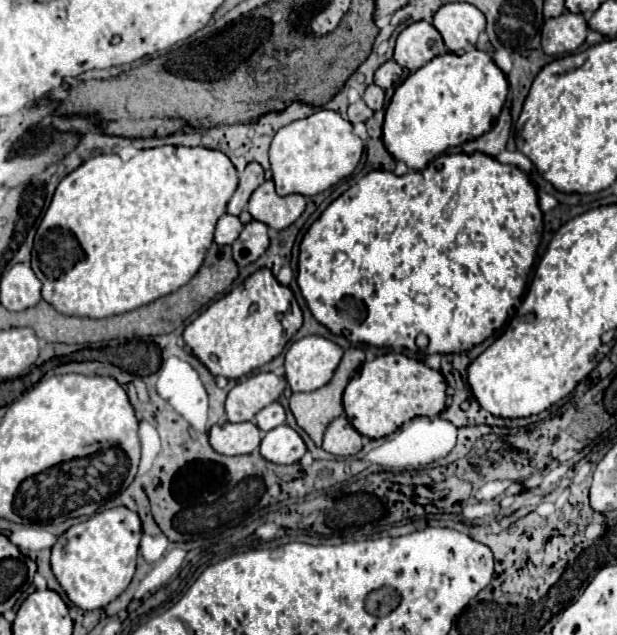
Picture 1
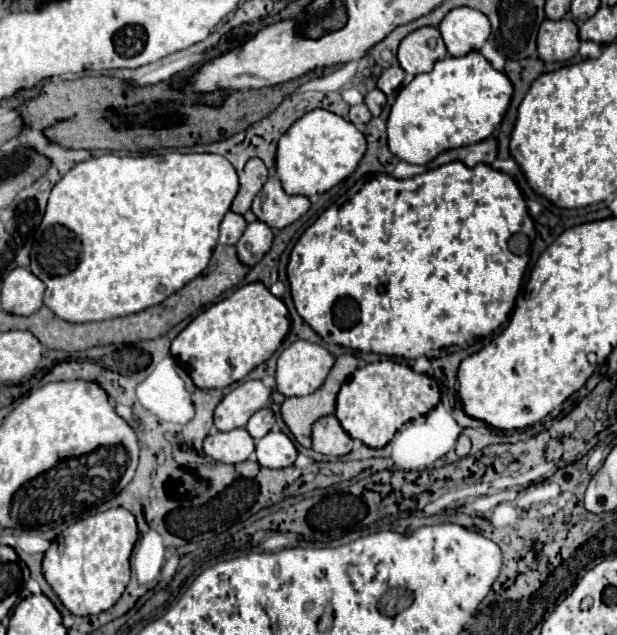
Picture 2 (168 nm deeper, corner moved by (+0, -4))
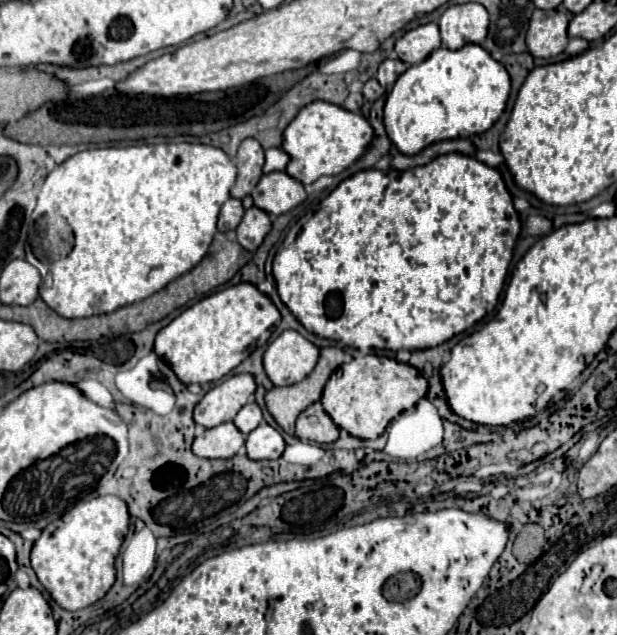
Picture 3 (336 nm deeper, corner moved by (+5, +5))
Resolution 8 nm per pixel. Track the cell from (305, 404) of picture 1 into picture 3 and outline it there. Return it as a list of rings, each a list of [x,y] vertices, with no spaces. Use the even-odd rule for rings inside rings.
[[[324,347],[320,349],[320,359],[314,371],[302,383],[294,383],[288,387],[272,387],[270,391],[266,391],[266,409],[288,435],[294,433],[294,423],[300,411],[322,397],[328,377],[342,363],[344,351],[340,347]]]

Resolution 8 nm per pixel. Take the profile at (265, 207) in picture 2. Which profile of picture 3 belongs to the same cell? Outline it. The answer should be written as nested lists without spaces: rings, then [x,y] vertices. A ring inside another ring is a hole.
[[[274,171],[262,175],[256,189],[252,191],[254,205],[270,215],[282,215],[298,207],[306,199],[306,189],[286,171]]]

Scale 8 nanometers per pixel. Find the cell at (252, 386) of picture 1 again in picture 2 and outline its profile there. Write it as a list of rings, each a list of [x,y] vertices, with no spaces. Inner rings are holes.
[[[249,379],[233,388],[215,410],[215,426],[223,432],[235,430],[247,424],[247,420],[269,404],[273,388],[267,388],[261,380]]]

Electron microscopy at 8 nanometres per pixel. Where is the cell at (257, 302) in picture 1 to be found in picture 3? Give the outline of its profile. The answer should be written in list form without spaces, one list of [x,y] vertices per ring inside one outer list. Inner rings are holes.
[[[238,283],[184,309],[160,329],[154,341],[154,353],[170,365],[184,385],[214,383],[240,365],[256,347],[262,347],[270,339],[270,329],[278,323],[280,313],[274,303],[254,285]]]

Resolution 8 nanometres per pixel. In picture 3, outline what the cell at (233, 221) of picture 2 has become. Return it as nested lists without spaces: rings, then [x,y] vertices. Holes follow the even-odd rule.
[[[228,199],[222,205],[220,217],[218,217],[218,229],[220,231],[232,231],[232,229],[236,229],[238,223],[242,221],[242,215],[244,215],[242,201],[240,199]]]

